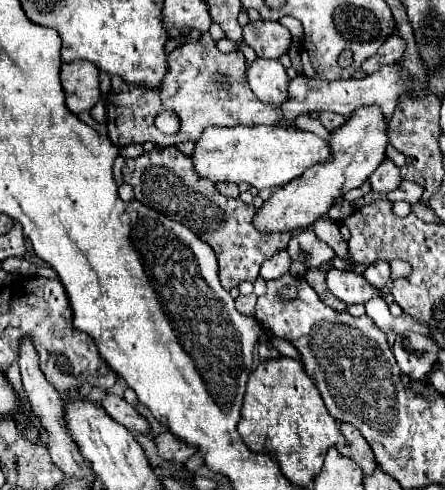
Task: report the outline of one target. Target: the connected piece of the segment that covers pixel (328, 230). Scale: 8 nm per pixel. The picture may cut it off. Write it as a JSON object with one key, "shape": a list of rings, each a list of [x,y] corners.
{"shape":[[[319,219],[313,223],[313,231],[321,241],[325,241],[335,251],[335,255],[339,259],[343,259],[347,265],[353,265],[353,259],[347,249],[347,241],[341,237],[339,227],[335,223],[331,223],[329,219]]]}

